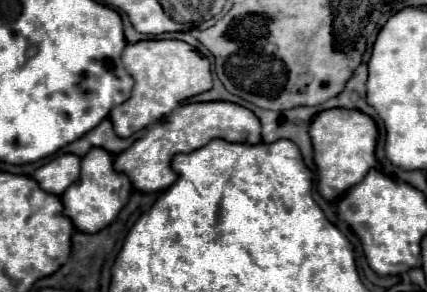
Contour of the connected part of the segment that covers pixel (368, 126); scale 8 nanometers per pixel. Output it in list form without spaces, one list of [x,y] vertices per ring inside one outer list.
[[[327,109],[319,113],[309,127],[309,135],[315,149],[319,193],[327,201],[343,197],[345,191],[357,185],[375,165],[377,125],[369,115],[357,109]]]

